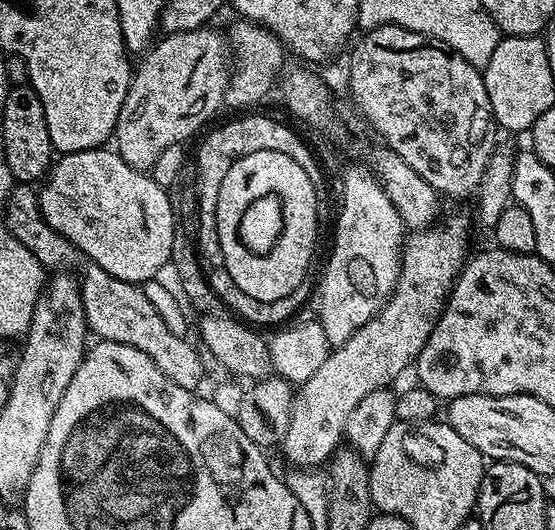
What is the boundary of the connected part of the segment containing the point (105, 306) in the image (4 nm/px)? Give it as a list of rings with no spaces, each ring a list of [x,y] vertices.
[[[87,263],[85,267],[80,272],[80,287],[87,329],[93,335],[95,332],[99,341],[120,342],[148,354],[148,358],[152,358],[152,362],[156,362],[160,371],[176,382],[176,386],[197,389],[197,384],[204,380],[198,348],[190,345],[186,336],[172,334],[172,330],[164,326],[164,318],[152,310],[152,302],[148,302],[145,291],[139,285],[108,275],[99,264]]]

